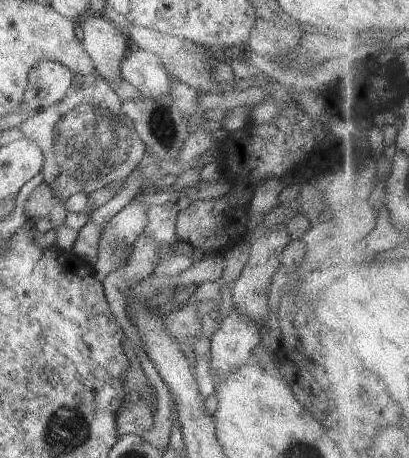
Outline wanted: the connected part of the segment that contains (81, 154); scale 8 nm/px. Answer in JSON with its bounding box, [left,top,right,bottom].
[17,75,146,201]

